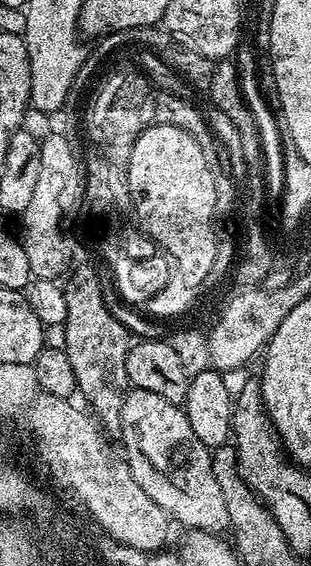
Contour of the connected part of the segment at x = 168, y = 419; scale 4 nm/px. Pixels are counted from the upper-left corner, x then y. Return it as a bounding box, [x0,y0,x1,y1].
[118,389,229,533]

